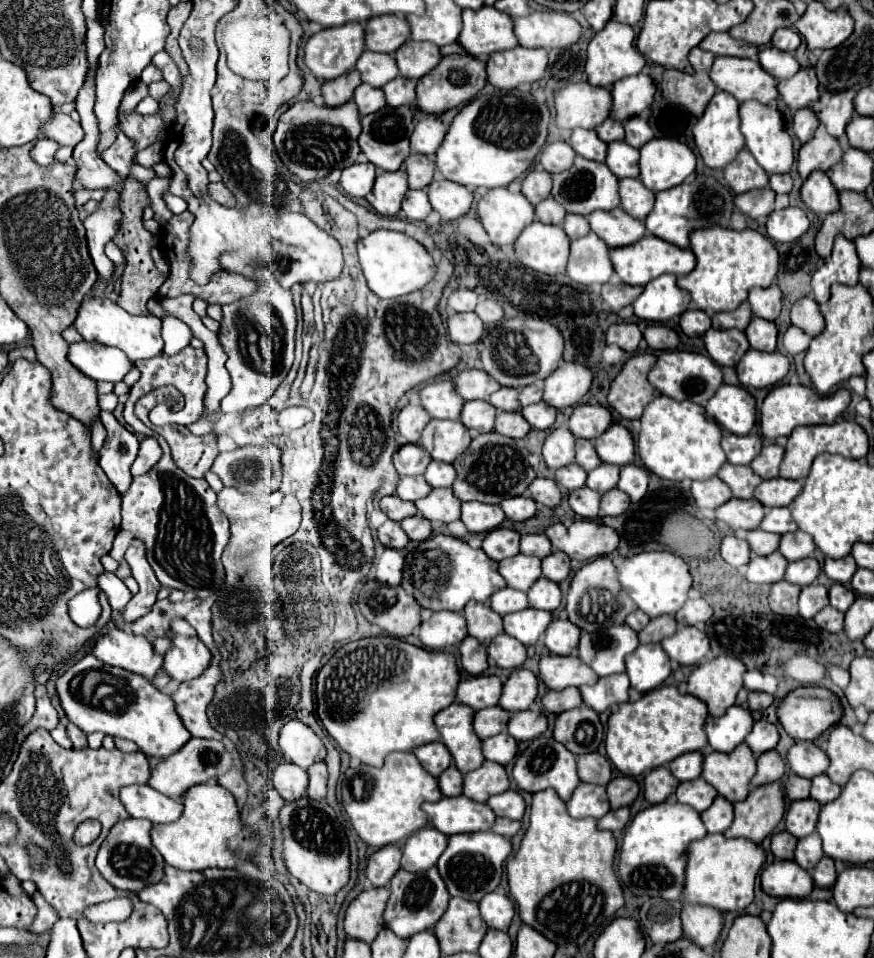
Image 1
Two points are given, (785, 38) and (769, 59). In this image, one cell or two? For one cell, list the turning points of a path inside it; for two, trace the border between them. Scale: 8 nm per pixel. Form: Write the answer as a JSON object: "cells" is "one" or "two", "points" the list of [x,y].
{"cells":"two","points":[[770,45],[773,45],[773,48],[777,48],[777,50],[794,53]]}

